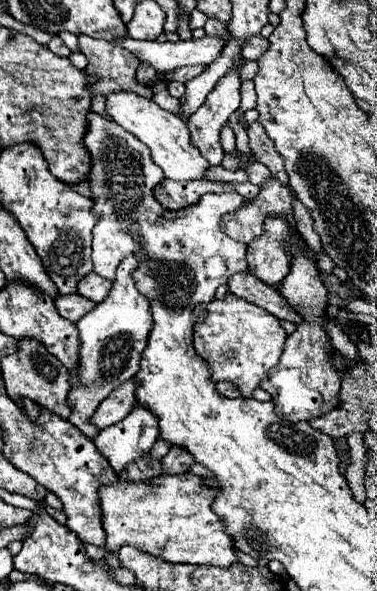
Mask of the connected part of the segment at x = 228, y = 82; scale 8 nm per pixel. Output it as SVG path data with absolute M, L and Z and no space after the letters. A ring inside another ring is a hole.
M238 67L232 69L228 75L224 75L216 87L208 93L206 103L188 119L188 129L190 129L190 143L202 151L202 157L210 165L220 165L222 161L222 145L220 145L220 129L228 123L228 117L240 107L240 79L238 79Z

